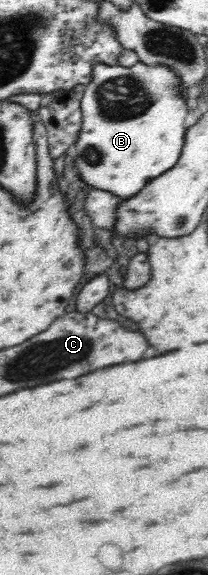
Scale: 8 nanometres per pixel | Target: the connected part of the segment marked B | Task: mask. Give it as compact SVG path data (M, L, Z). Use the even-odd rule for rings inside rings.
M138 61L132 67L104 63L93 65L90 83L86 84L80 107L82 127L78 137L69 149L68 155L74 159L74 165L84 183L122 197L122 200L136 195L151 179L162 175L177 164L184 145L186 127L184 120L188 115L186 95L181 95L181 79L165 65L146 65ZM80 151L90 153L88 159L76 159Z

